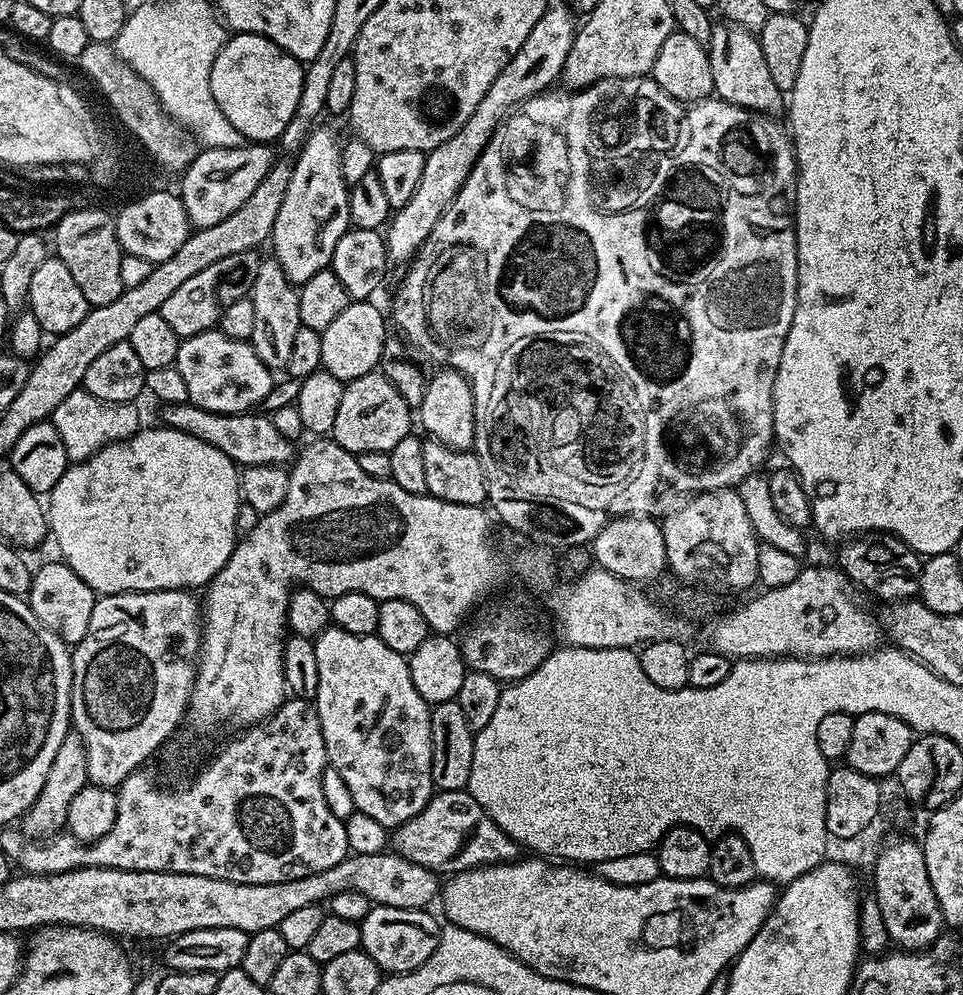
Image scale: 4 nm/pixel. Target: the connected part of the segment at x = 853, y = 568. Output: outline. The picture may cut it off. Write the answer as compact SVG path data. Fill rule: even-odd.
M865 532L849 539L840 552L839 567L853 585L865 588L872 596L887 602L911 600L920 590L922 557L906 542L888 532Z

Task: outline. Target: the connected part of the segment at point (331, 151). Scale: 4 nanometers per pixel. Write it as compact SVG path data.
M313 127L307 139L295 157L290 174L290 186L286 186L286 198L282 198L282 206L278 209L278 218L274 218L270 248L273 248L274 259L282 266L286 278L294 285L305 284L314 278L314 274L325 271L332 263L334 246L338 246L338 238L346 234L350 227L350 206L348 194L350 185L345 182L340 165L341 141L336 141L336 132L332 128Z

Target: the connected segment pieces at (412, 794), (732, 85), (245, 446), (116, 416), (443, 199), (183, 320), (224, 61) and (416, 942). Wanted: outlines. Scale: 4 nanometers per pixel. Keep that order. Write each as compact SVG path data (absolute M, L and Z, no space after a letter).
M335 626L323 628L314 637L314 658L318 658L316 713L322 726L328 764L342 776L350 790L355 811L370 814L389 830L414 818L434 795L430 774L430 718L432 708L414 690L405 653L390 650L379 636L359 636Z
M727 22L717 23L706 49L710 58L710 74L714 74L712 91L719 99L773 118L785 111L785 93L774 86L774 78L771 77L770 70L766 67L766 58L762 55L762 46L753 33Z
M191 402L166 404L159 410L161 418L164 419L161 421L167 427L182 430L186 434L194 434L194 438L202 438L202 442L218 446L218 450L222 450L222 454L226 454L226 458L230 458L237 466L244 468L263 464L288 466L298 452L297 445L293 441L282 438L282 434L274 427L271 415L261 414L256 410L238 414L218 414L202 410Z
M83 388L76 389L54 410L50 423L55 426L58 436L66 449L71 463L83 463L99 448L104 448L114 441L127 440L138 432L142 426L140 407L137 403L108 404L94 398Z
M549 3L542 18L538 18L538 23L534 25L534 30L530 30L526 42L522 42L518 54L514 54L514 58L510 58L510 62L502 66L502 74L494 78L490 90L486 90L486 95L482 102L478 102L474 114L470 114L470 118L462 122L458 134L454 134L454 138L446 138L442 146L425 155L422 178L418 178L418 190L410 194L410 202L406 202L406 206L391 213L383 233L388 258L393 265L403 265L425 244L433 226L440 221L445 210L451 207L452 201L460 195L460 188L472 175L472 168L479 160L486 142L490 140L496 127L504 121L504 117L523 100L549 91L555 85L552 83L563 77L566 54L570 54L574 35L572 19L574 13L567 3Z
M256 252L221 258L214 262L214 266L206 266L206 270L198 270L198 274L193 274L188 281L182 282L182 286L178 286L178 290L174 290L174 294L170 294L166 302L162 302L160 316L166 318L170 330L174 330L174 334L181 338L215 329L225 306L241 299L249 291L259 265Z
M238 32L225 39L222 50L214 58L214 66L210 70L210 94L214 94L218 110L226 114L230 126L234 126L234 130L238 130L238 134L242 134L245 141L276 142L298 110L298 98L302 98L304 85L304 70L305 65L301 61L270 42L270 38L253 32Z
M377 904L368 911L366 918L359 921L360 948L367 956L374 958L381 973L399 974L413 972L434 950L440 941L441 921L431 916L431 911L419 908L399 908Z

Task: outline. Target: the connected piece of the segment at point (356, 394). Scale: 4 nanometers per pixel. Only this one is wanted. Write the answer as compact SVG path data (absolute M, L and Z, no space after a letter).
M374 371L362 378L354 378L345 383L342 402L338 405L338 415L334 418L334 426L330 436L338 446L342 446L346 451L353 454L369 452L370 450L388 452L394 446L398 446L398 442L402 442L402 438L409 436L413 431L412 424L414 428L413 409L409 408L402 396L398 394L398 390L383 374Z

